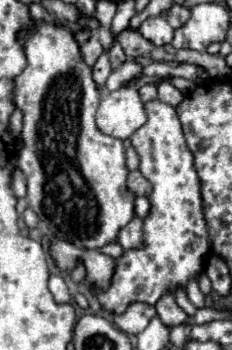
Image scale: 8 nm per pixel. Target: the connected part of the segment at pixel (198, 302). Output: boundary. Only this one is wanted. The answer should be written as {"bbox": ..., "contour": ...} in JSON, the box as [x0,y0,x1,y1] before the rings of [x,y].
{"bbox":[188,280,204,308],"contour":[[[190,280],[188,282],[188,300],[196,306],[196,308],[204,308],[204,294],[200,292],[200,288],[198,288],[198,284],[194,282],[194,280]]]}

